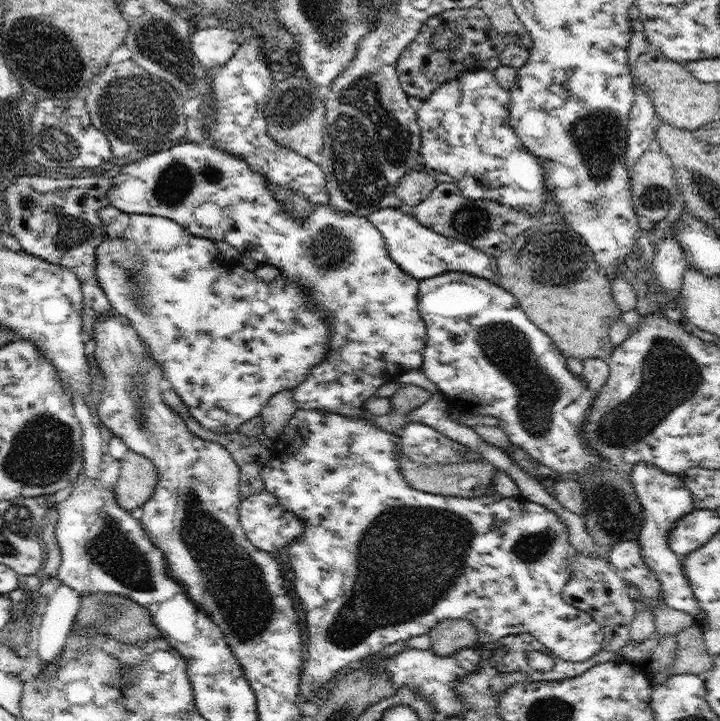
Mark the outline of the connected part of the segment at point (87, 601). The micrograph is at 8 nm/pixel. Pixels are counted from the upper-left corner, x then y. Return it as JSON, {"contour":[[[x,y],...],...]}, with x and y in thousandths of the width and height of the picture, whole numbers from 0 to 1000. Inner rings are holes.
{"contour":[[[146,821],[125,822],[125,827],[113,827],[111,849],[106,856],[106,865],[111,874],[119,874],[119,868],[132,868],[136,879],[151,882],[165,888],[169,893],[196,893],[222,885],[222,874],[218,865],[211,863],[211,854],[206,845],[196,838],[189,838],[182,829],[169,825],[153,827]]]}

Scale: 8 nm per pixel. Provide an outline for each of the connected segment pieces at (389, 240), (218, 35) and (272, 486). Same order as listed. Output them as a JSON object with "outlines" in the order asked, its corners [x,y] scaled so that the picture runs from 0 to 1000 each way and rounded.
{"outlines":[[[[561,286],[529,288],[517,294],[510,302],[533,330],[542,359],[550,363],[561,377],[581,388],[600,386],[600,383],[608,383],[619,376],[646,377],[674,386],[672,388],[689,387],[689,358],[676,355],[672,350],[656,343],[654,338],[613,327],[600,318],[592,316],[575,304],[569,291]]],[[[301,37],[281,42],[275,40],[272,44],[267,44],[265,68],[269,78],[275,82],[275,86],[292,98],[299,92],[308,93],[313,90],[328,72],[335,55],[336,53],[332,53],[326,44],[318,39]]],[[[413,566],[392,602],[379,612],[378,632],[372,644],[367,644],[364,649],[363,662],[368,678],[383,691],[389,702],[417,718],[424,730],[424,736],[418,739],[415,748],[394,760],[411,803],[407,814],[421,838],[428,868],[425,902],[428,911],[421,917],[422,929],[418,932],[415,951],[418,976],[436,968],[449,956],[450,949],[461,943],[467,935],[476,933],[485,925],[493,925],[506,913],[524,907],[533,897],[554,888],[568,888],[574,882],[593,879],[600,870],[619,859],[651,860],[663,871],[665,893],[681,893],[706,881],[725,883],[736,879],[763,900],[767,910],[775,910],[788,917],[808,918],[833,904],[840,886],[836,870],[822,857],[822,853],[789,838],[781,827],[785,810],[796,800],[790,786],[794,757],[788,727],[782,725],[768,707],[761,707],[751,699],[739,698],[724,687],[699,691],[689,685],[650,692],[578,680],[569,674],[556,652],[557,616],[556,599],[536,599],[514,581],[483,580],[468,571]]]]}

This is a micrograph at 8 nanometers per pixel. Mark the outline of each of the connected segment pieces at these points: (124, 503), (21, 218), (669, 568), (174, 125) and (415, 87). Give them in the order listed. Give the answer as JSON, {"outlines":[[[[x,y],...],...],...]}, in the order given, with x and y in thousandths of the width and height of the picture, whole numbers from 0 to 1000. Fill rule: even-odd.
{"outlines":[[[[178,623],[168,639],[165,664],[158,677],[161,698],[172,707],[183,710],[197,703],[214,687],[219,664],[214,642]]],[[[33,243],[14,255],[6,269],[14,290],[11,319],[28,334],[32,348],[71,366],[97,373],[111,388],[115,408],[114,466],[119,495],[131,502],[131,448],[156,430],[150,413],[139,399],[133,383],[133,345],[146,338],[136,293],[151,284],[149,273],[154,250],[147,247],[92,245],[72,247]]],[[[888,641],[879,646],[876,667],[894,707],[896,723],[886,745],[893,778],[917,806],[918,829],[925,834],[925,838],[960,852],[967,863],[976,854],[975,845],[968,838],[958,809],[950,796],[946,773],[931,760],[928,752],[935,727],[939,727],[946,716],[967,707],[961,684],[950,674],[943,659],[925,657],[913,646],[899,641]]],[[[182,80],[163,87],[150,89],[133,104],[122,119],[124,128],[118,146],[126,161],[126,171],[143,183],[153,196],[156,219],[169,219],[189,211],[189,219],[208,216],[247,198],[253,198],[258,189],[258,158],[253,154],[254,141],[247,126],[221,105],[208,103]]],[[[664,7],[621,14],[592,28],[592,33],[581,43],[581,50],[556,74],[549,96],[561,128],[578,144],[594,136],[621,111],[633,111],[635,105],[669,96],[674,86],[693,78],[703,62],[699,51],[683,37],[678,22]],[[617,40],[633,43],[640,61],[607,69],[600,54]]]]}

